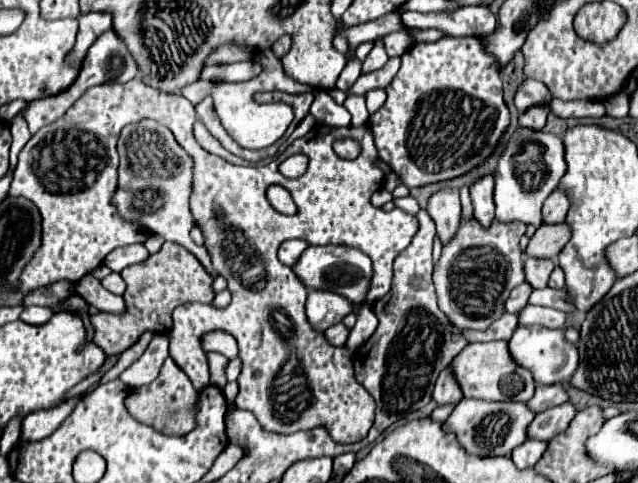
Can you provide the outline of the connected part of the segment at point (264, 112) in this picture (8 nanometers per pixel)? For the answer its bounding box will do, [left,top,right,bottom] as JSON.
[181,49,314,149]

